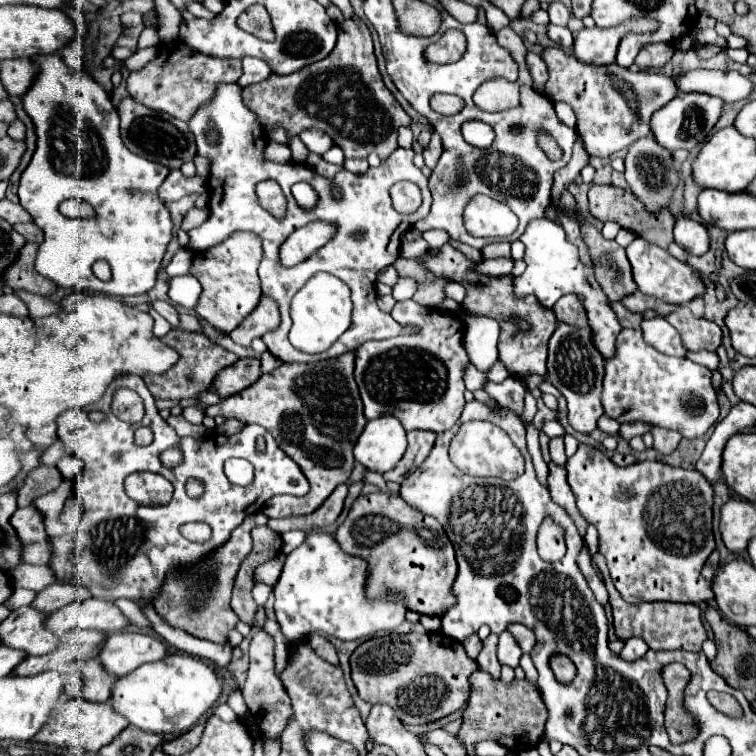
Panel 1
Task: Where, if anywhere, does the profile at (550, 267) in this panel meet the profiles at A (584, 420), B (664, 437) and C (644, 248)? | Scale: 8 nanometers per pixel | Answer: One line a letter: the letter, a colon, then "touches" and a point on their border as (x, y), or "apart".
A: touches (594, 344)
B: apart
C: apart

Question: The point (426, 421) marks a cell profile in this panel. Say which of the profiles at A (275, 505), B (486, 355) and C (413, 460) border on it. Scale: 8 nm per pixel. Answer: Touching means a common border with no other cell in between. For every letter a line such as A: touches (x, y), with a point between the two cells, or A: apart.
A: touches (358, 387)
B: touches (463, 340)
C: touches (423, 429)

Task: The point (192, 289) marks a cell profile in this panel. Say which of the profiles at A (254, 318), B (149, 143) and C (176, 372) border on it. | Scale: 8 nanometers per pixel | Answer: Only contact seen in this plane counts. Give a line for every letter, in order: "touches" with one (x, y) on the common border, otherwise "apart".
A: apart
B: apart
C: apart

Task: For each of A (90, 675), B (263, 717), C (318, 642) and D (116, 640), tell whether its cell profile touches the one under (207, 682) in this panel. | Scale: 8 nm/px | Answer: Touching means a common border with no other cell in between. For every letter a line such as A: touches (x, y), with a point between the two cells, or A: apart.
A: touches (113, 687)
B: apart
C: apart
D: touches (146, 663)

